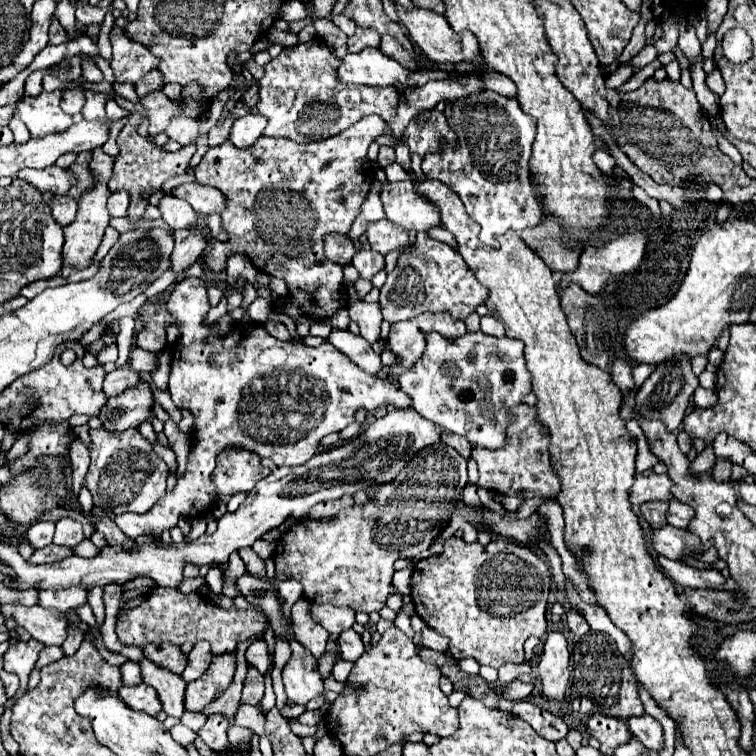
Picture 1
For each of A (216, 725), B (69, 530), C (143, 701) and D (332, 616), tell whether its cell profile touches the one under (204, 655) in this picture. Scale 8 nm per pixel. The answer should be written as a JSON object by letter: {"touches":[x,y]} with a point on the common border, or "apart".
{"A":"apart","B":"apart","C":"apart","D":"apart"}

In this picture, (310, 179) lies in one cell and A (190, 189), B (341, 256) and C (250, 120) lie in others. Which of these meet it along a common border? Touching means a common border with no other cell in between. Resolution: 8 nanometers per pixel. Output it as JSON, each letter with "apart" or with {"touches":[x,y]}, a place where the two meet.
{"A":{"touches":[216,190]},"B":{"touches":[324,247]},"C":{"touches":[243,148]}}

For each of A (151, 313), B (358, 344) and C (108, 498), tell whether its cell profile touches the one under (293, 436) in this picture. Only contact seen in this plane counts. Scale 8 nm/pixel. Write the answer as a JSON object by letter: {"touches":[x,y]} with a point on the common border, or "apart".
{"A":{"touches":[172,313]},"B":{"touches":[351,359]},"C":{"touches":[142,513]}}

